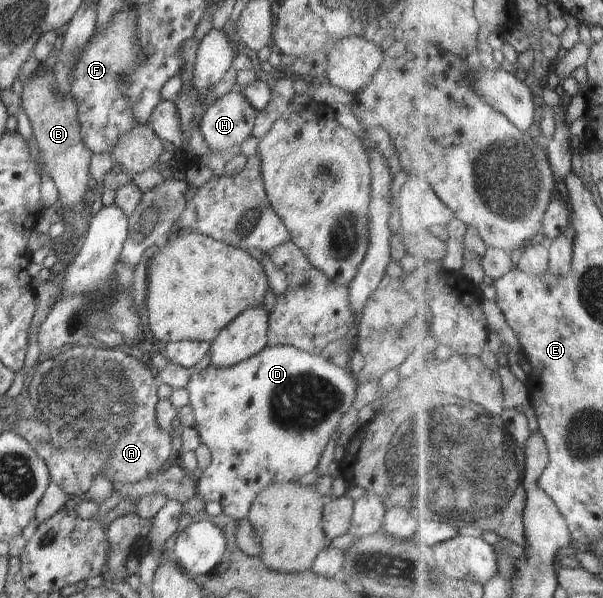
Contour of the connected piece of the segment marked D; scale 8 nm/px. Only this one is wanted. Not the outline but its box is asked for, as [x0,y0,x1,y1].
[186,345,358,520]

